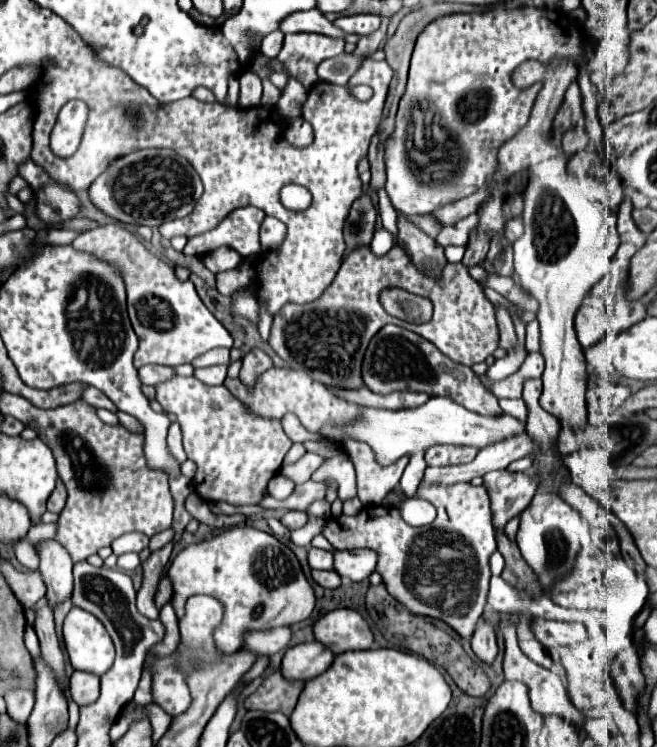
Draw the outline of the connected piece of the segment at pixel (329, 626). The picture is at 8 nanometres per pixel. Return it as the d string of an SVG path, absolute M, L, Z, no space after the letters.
M335 609L313 625L315 641L329 647L335 655L355 649L369 649L373 633L367 621L353 609Z

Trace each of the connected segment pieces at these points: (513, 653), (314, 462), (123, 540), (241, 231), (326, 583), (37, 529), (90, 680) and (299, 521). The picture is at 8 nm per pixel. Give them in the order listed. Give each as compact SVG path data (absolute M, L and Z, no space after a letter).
M503 619L501 621L501 635L505 639L505 657L503 657L503 671L505 671L505 679L515 679L515 681L523 681L527 687L529 687L529 697L531 697L531 703L533 703L533 709L541 715L559 715L567 721L571 721L573 725L577 725L581 731L583 731L583 715L573 707L569 695L567 695L567 689L565 689L565 683L561 681L559 675L555 675L553 671L533 663L531 659L527 659L519 645L517 645L517 635L515 635L515 625L509 621L509 619Z
M305 453L297 463L285 465L285 467L281 469L281 473L283 473L285 477L289 477L291 481L295 481L295 483L303 483L303 481L307 481L307 479L311 477L311 473L313 473L321 463L323 463L323 457L319 457L317 453Z
M125 533L117 541L111 543L111 549L113 549L113 553L129 553L129 551L139 553L147 545L149 545L149 537L147 535L141 535L141 533Z
M243 207L231 211L231 215L221 221L213 231L191 237L185 247L185 255L197 255L203 257L203 253L209 253L217 247L231 247L241 257L257 255L259 249L259 227L265 219L265 213L255 207Z
M313 569L311 577L313 577L315 583L319 583L325 589L335 589L335 587L341 585L341 577L335 571L317 571L317 569Z
M47 523L47 525L35 525L35 527L31 527L29 535L27 535L27 541L35 545L41 539L51 539L55 535L55 527L57 527L57 523Z
M73 671L71 679L69 679L69 691L71 691L71 699L79 707L89 705L89 703L97 701L97 697L99 697L99 677L93 673Z
M287 511L283 517L281 517L281 523L287 527L287 529L299 529L307 523L307 513L301 513L301 511Z

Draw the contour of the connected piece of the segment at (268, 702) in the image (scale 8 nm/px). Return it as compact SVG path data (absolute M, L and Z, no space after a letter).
M277 669L273 675L265 679L265 683L259 687L257 693L245 699L245 707L265 713L279 711L283 715L289 715L297 703L301 689L303 689L303 681L287 681L281 677Z

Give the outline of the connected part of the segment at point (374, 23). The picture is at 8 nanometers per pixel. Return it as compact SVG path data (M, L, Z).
M367 13L367 15L347 15L347 17L339 17L333 21L335 27L339 27L345 33L355 33L359 37L363 35L371 35L377 27L379 27L379 15Z

